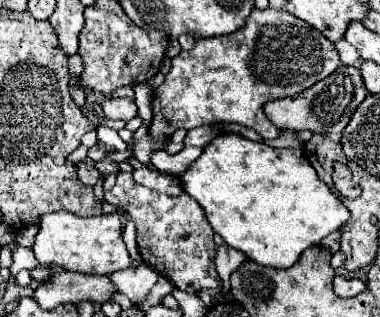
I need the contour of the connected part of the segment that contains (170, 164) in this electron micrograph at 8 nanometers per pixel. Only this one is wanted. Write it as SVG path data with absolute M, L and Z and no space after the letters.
M187 146L187 148L181 150L181 154L157 152L157 154L151 156L151 162L159 172L173 174L173 176L181 178L181 174L185 174L185 168L192 164L199 154L201 154L201 148Z

